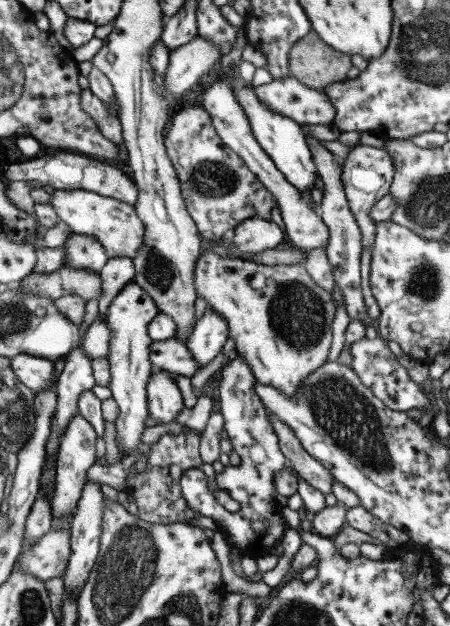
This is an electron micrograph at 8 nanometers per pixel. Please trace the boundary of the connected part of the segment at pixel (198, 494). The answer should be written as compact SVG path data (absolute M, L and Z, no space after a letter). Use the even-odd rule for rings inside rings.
M235 353L230 356L230 360L218 371L215 395L217 403L219 403L219 413L223 418L222 428L225 429L227 439L229 439L234 452L240 457L240 462L238 465L229 465L224 467L223 471L215 473L217 493L208 491L209 487L207 486L205 474L200 468L184 471L179 480L180 489L189 509L194 509L195 513L199 513L203 517L210 517L215 523L216 530L223 533L229 549L237 551L239 558L250 557L253 560L272 553L273 549L277 547L277 543L281 543L281 537L287 530L287 524L282 517L282 508L277 505L275 500L277 491L275 491L272 484L273 473L286 467L287 461L280 452L277 436L268 420L264 405L255 393L255 382L256 379L245 360ZM221 496L227 496L236 501L239 504L240 511L229 513L229 511L222 508Z

